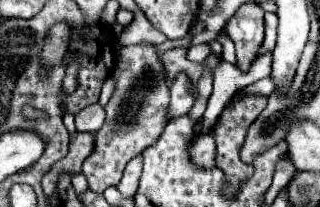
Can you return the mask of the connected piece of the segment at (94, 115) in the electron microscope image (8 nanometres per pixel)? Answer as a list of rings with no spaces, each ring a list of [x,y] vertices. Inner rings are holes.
[[[91,104],[87,108],[83,108],[79,114],[75,114],[75,132],[97,132],[103,124],[103,106],[99,104]]]

